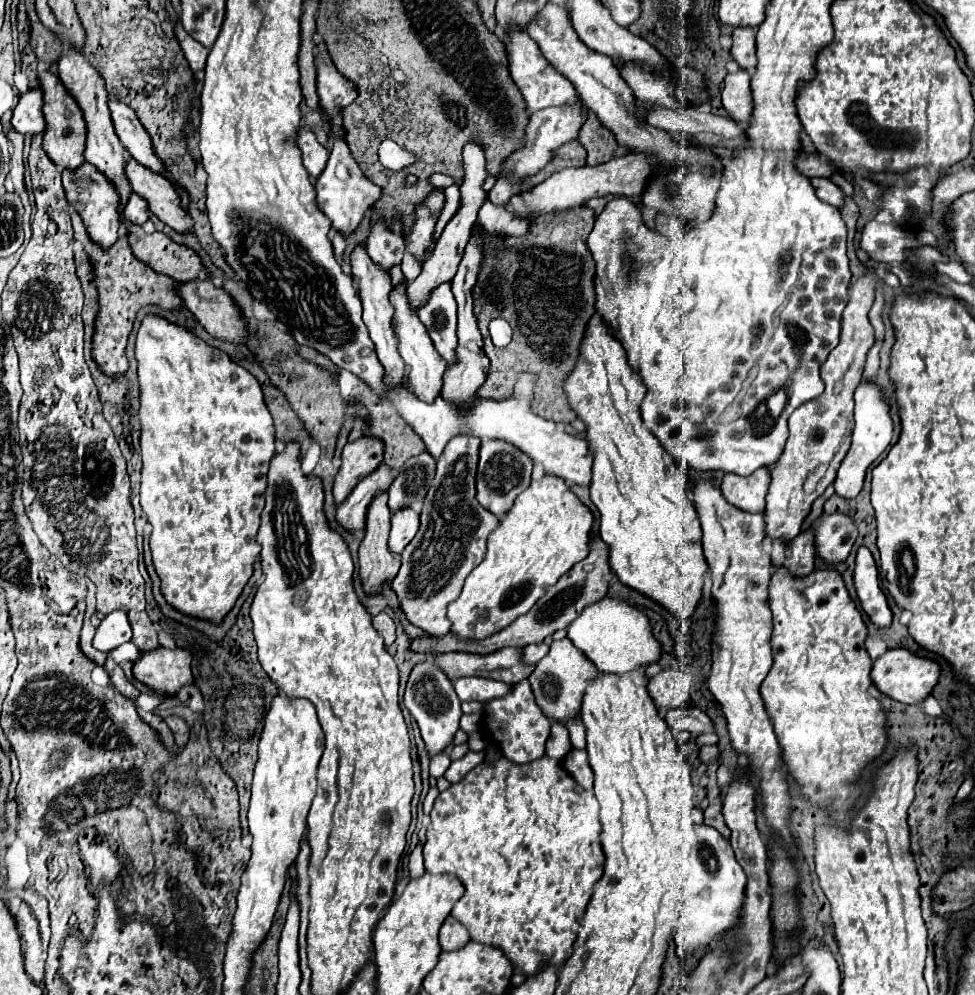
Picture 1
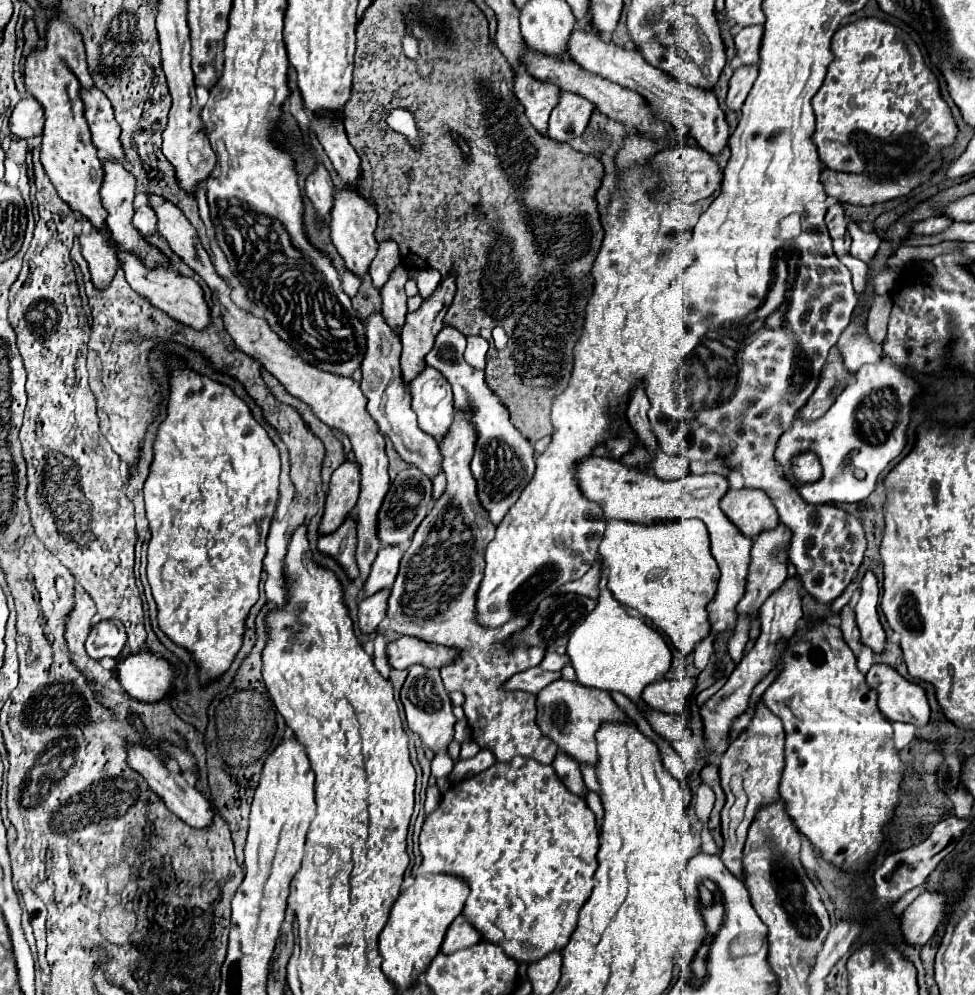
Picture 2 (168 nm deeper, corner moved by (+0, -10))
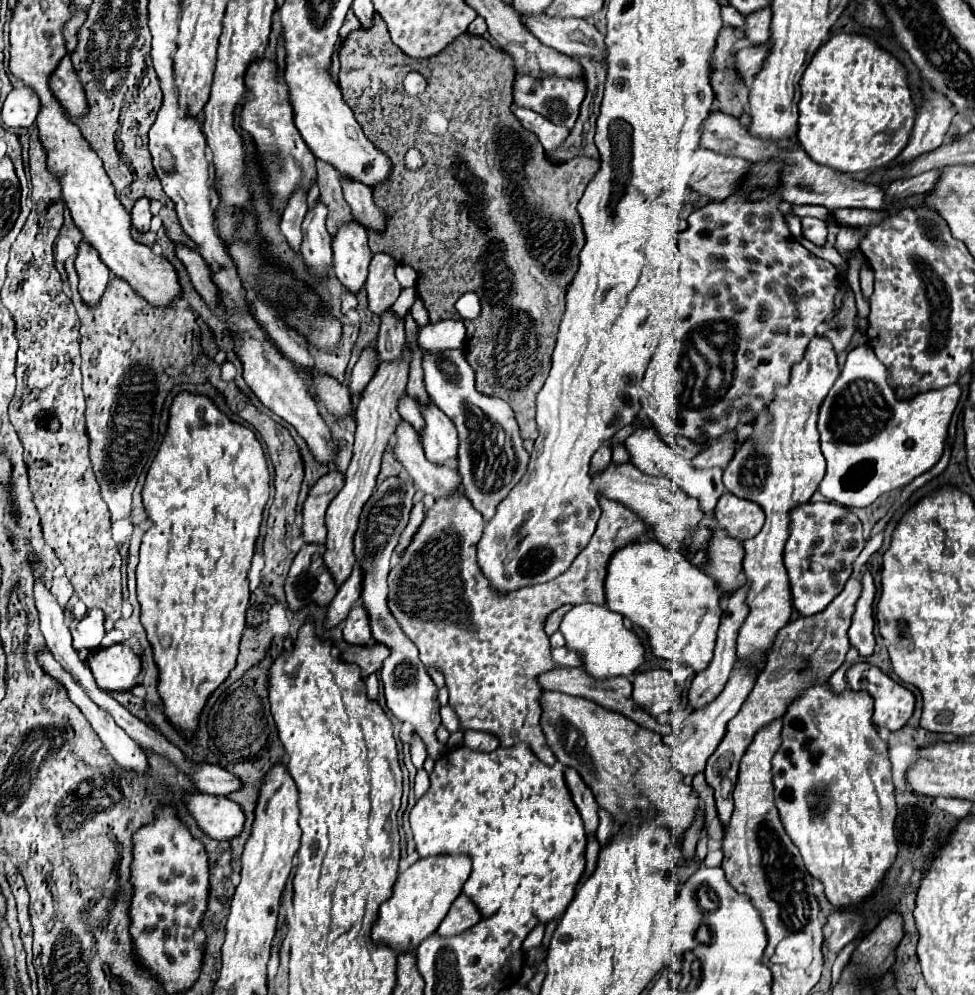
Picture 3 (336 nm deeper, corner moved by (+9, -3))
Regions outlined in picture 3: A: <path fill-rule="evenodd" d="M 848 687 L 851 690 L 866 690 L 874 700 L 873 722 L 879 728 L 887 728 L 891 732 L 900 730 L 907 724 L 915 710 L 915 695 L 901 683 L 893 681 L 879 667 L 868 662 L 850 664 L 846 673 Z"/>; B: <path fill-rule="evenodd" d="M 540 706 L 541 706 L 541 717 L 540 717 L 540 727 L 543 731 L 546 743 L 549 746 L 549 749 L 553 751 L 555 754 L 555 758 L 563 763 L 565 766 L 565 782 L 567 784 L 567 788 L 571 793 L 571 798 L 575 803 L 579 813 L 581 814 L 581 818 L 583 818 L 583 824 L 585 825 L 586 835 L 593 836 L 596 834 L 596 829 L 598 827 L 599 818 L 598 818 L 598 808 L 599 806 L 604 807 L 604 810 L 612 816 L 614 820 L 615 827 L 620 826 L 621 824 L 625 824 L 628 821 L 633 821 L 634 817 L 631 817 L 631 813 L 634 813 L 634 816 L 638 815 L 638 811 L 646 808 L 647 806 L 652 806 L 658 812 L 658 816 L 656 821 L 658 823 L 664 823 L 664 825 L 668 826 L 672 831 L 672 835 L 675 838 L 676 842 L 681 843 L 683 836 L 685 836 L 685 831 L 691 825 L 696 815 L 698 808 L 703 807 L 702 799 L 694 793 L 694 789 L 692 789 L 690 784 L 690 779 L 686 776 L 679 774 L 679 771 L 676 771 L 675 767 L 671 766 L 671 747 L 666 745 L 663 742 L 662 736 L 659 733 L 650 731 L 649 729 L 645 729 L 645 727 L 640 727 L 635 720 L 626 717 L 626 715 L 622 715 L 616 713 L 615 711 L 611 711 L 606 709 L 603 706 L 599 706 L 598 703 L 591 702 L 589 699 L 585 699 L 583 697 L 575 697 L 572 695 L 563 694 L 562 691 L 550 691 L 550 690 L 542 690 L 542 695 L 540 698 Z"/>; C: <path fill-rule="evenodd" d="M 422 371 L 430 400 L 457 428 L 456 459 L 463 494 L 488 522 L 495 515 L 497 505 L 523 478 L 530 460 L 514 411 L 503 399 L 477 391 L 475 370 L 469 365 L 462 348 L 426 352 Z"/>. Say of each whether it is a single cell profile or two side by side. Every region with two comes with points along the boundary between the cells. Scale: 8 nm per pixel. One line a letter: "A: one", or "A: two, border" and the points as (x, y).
A: one
B: two, border (566, 768), (570, 766), (578, 774), (599, 805)
C: one

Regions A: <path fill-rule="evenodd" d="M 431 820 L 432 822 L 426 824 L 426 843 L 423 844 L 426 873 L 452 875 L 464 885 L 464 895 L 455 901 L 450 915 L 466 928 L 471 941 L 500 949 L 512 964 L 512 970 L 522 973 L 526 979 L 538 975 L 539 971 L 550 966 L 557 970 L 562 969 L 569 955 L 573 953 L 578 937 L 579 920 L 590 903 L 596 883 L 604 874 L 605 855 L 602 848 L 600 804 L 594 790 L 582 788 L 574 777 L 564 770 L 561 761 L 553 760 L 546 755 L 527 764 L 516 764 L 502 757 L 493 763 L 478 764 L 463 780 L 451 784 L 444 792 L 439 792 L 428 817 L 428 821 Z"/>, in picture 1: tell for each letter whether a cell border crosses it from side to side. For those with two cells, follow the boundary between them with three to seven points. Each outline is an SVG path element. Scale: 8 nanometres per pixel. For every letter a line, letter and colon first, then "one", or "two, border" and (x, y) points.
A: one

